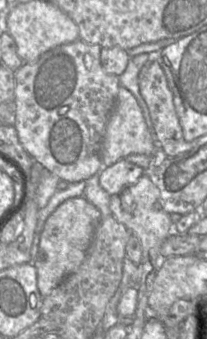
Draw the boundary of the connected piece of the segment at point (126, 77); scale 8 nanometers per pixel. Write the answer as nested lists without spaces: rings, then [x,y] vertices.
[[[150,52],[150,53],[141,53],[136,56],[132,56],[129,59],[128,65],[125,71],[119,76],[119,82],[121,86],[127,88],[136,98],[138,104],[140,105],[144,119],[153,132],[153,124],[151,121],[151,116],[146,101],[141,95],[139,88],[139,72],[142,66],[149,60],[156,59],[160,62],[161,52]]]

